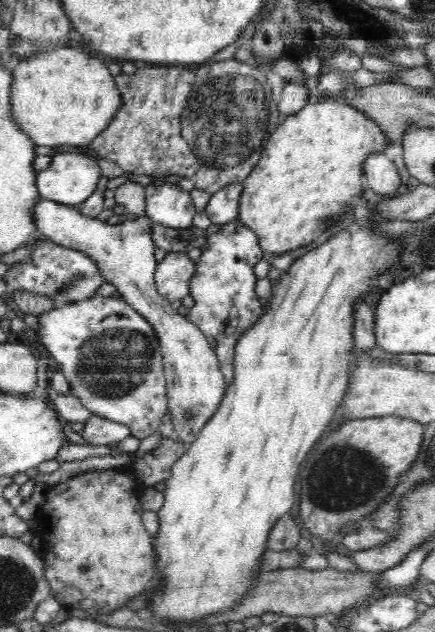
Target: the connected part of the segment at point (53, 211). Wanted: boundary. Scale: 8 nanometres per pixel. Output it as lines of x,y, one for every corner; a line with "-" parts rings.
43,198
35,205
33,216
37,233
48,242
59,243
89,255
98,264
105,279
116,287
119,297
155,329
164,364
168,413
174,425
174,438
185,445
195,441
225,397
227,381
220,370
215,351
207,342
207,336
186,316
178,313
177,304
163,298
156,290
154,273
158,262
154,256
156,245
151,237
149,219
141,219
142,215
139,215
137,221
125,220
121,225
107,225
107,222
83,215
76,206
65,206

